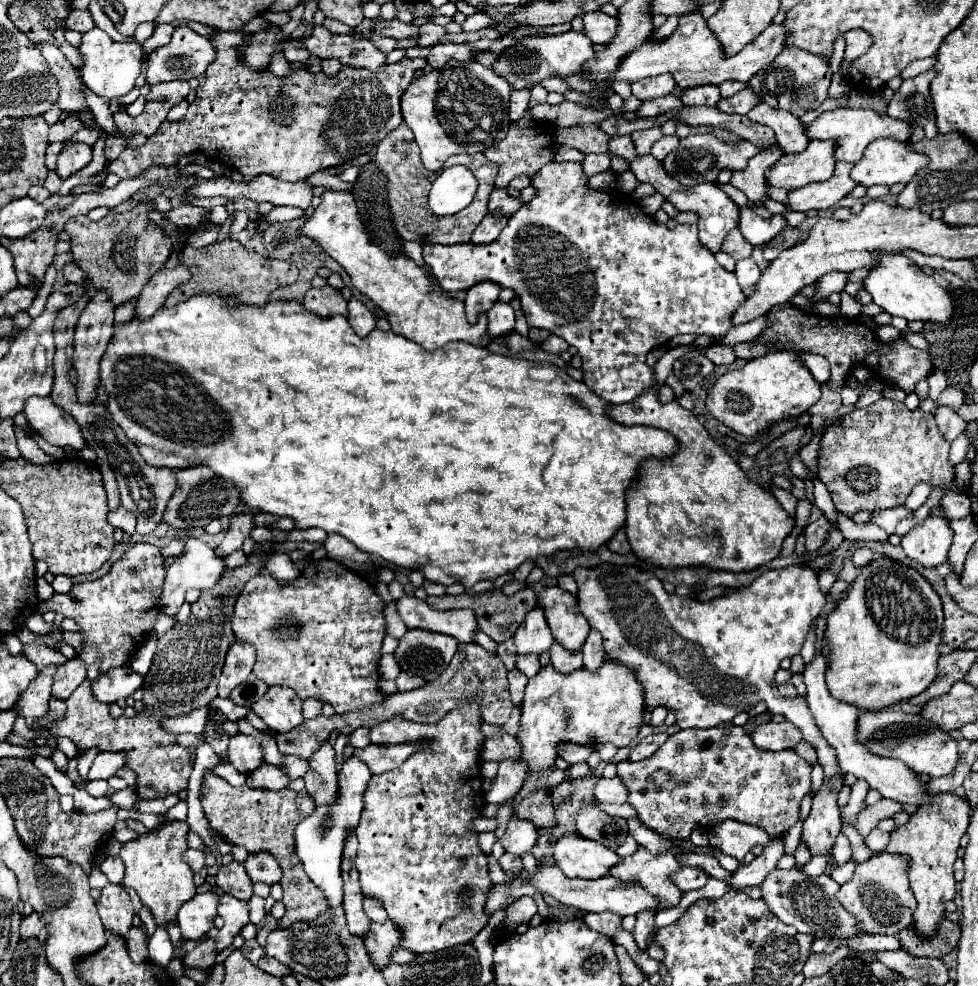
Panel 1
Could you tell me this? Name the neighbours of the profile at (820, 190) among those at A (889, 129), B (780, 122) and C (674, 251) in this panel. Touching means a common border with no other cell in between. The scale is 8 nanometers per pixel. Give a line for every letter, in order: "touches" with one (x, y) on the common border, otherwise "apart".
A: touches (846, 161)
B: apart
C: apart

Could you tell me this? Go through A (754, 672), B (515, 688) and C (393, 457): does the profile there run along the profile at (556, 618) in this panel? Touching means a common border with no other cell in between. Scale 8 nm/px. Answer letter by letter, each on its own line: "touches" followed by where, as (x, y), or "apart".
A: touches (582, 613)
B: apart
C: apart

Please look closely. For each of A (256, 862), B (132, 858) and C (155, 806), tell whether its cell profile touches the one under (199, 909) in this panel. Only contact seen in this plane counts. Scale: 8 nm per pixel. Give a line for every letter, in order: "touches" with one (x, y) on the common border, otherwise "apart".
A: apart
B: touches (182, 906)
C: apart

